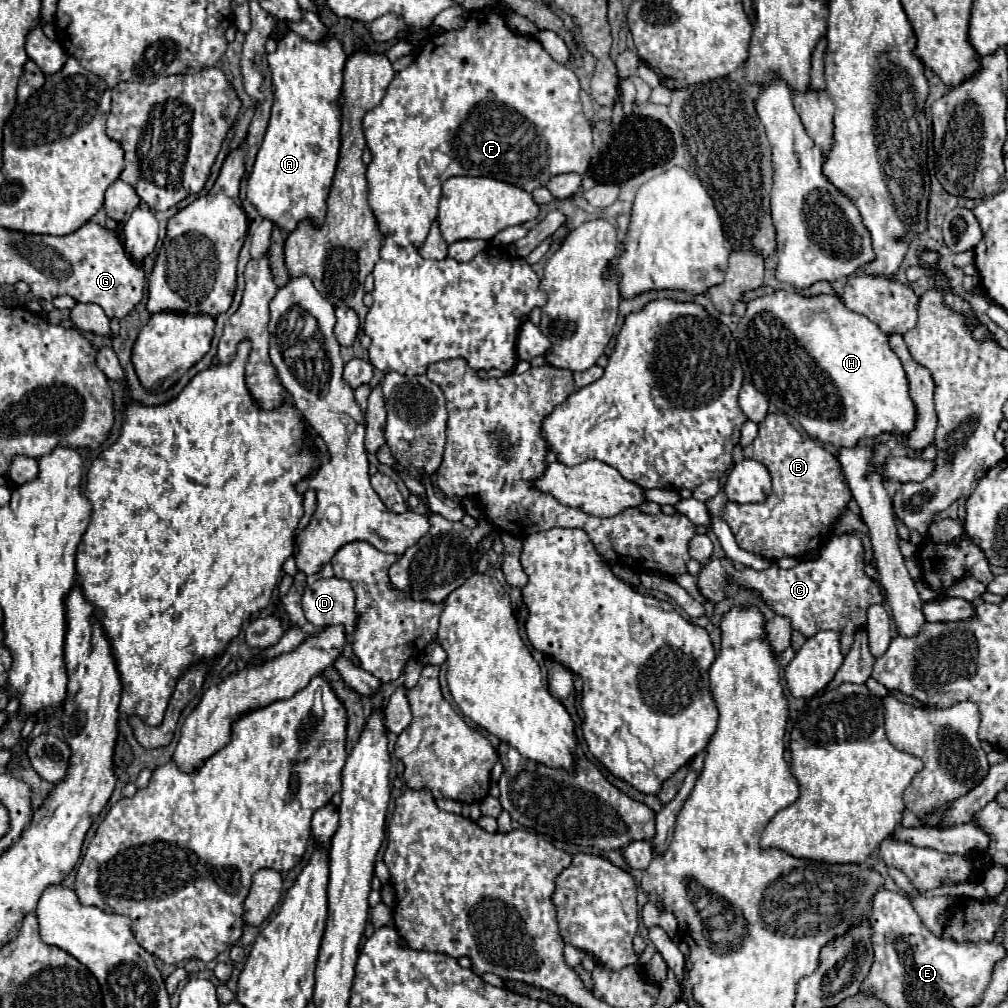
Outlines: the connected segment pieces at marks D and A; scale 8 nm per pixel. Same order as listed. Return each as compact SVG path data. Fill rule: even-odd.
M320 578L306 586L302 594L302 610L306 620L318 628L342 624L348 628L346 632L352 634L356 624L354 590L350 582L340 578Z
M288 32L278 42L278 50L268 56L274 104L264 142L248 178L246 196L262 218L272 220L286 232L292 232L302 218L312 218L316 224L326 218L326 200L340 148L338 100L344 62L346 52L334 36L326 38L326 42L310 42L294 32Z

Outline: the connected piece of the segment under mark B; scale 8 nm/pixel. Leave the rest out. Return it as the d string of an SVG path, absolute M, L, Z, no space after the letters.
M768 414L758 424L758 436L752 444L744 446L744 458L754 459L768 468L772 476L772 492L764 502L728 502L724 506L722 520L730 526L736 544L770 562L784 556L798 558L812 550L820 550L828 542L834 524L852 502L838 460L816 440L802 436L782 414Z

